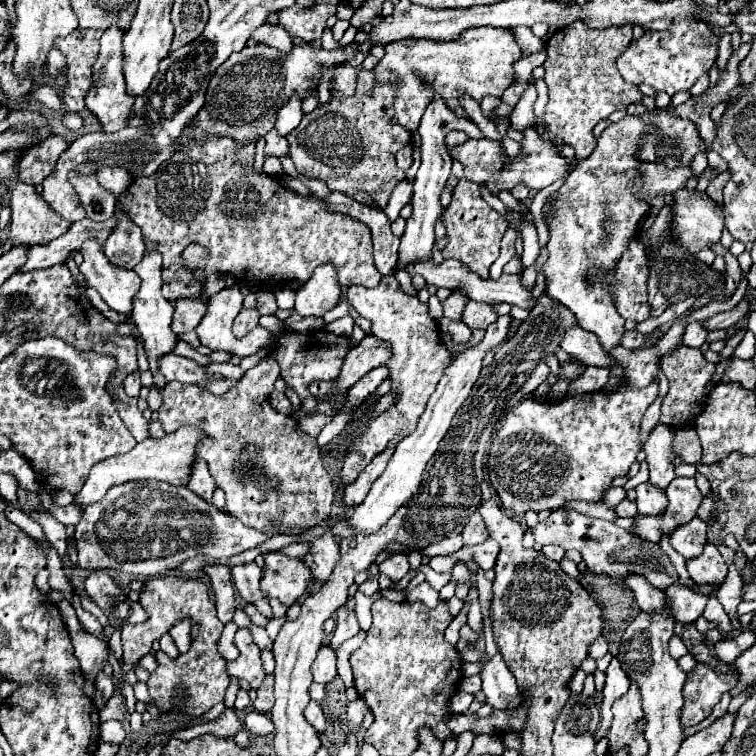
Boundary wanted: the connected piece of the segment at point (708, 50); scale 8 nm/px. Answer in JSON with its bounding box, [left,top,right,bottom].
[617,19,717,95]

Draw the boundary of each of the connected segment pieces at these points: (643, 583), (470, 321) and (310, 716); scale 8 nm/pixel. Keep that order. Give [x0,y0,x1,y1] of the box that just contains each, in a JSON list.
[[625,575,665,615],[463,300,495,329],[303,701,325,733]]

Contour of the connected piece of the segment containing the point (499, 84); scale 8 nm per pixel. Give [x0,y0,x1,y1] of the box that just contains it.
[373,27,521,133]

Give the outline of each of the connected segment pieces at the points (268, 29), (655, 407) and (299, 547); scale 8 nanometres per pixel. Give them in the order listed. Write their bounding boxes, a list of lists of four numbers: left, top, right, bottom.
[[251,23,293,51],[640,403,660,446],[279,542,309,557]]

